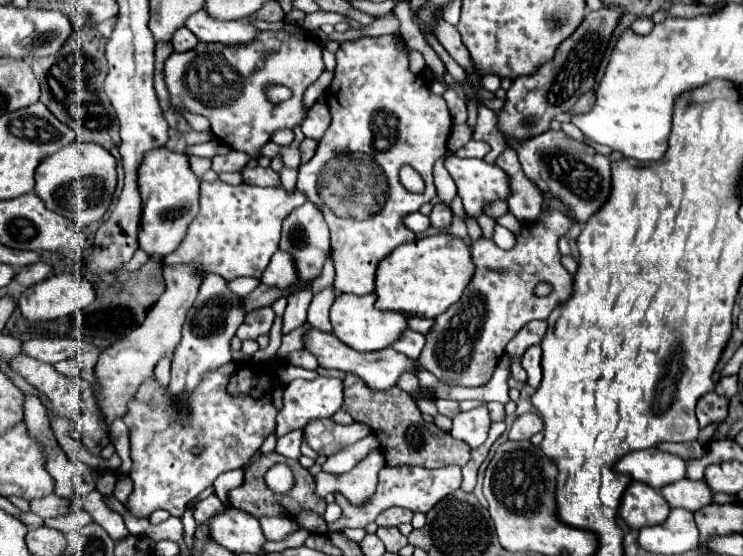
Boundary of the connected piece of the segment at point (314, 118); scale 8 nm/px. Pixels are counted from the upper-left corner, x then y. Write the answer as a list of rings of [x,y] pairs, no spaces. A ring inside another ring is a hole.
[[[315,103],[303,121],[301,130],[305,137],[320,140],[331,122],[329,108],[325,103]]]

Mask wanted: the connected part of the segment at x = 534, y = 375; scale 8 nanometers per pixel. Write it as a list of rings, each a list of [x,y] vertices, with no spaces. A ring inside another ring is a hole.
[[[539,345],[529,347],[529,349],[525,351],[523,359],[521,359],[521,365],[523,365],[523,369],[525,369],[527,375],[529,375],[527,383],[529,383],[533,389],[537,389],[537,385],[541,383],[541,377],[543,377],[543,373],[541,373],[541,347],[539,347]]]

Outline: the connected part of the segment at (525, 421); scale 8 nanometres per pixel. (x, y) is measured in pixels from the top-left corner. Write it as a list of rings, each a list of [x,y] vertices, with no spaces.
[[[523,413],[515,419],[511,431],[509,431],[509,439],[513,441],[523,441],[523,439],[531,439],[535,433],[543,431],[543,421],[539,415],[535,413]]]

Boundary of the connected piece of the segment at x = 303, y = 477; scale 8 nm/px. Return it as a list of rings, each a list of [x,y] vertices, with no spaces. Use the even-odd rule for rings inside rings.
[[[269,453],[269,455],[265,455],[265,457],[263,457],[263,455],[255,457],[255,459],[245,467],[245,481],[243,481],[243,485],[237,487],[237,489],[233,489],[233,491],[229,493],[229,499],[231,499],[231,505],[233,505],[233,507],[251,513],[251,515],[257,517],[257,519],[269,517],[269,515],[279,515],[279,517],[297,519],[297,513],[303,511],[303,509],[309,509],[309,511],[313,511],[313,513],[317,513],[317,515],[323,515],[323,513],[325,513],[325,505],[327,505],[325,499],[317,497],[317,493],[315,493],[315,479],[313,479],[313,475],[311,475],[307,469],[303,469],[303,467],[299,465],[299,461],[295,461],[295,459],[285,459],[285,457],[281,457],[279,453]],[[275,463],[287,463],[287,465],[293,469],[293,473],[295,473],[297,483],[295,483],[295,487],[293,487],[287,495],[275,495],[275,493],[271,493],[271,491],[263,485],[263,471],[269,469],[271,465],[275,465]]]

